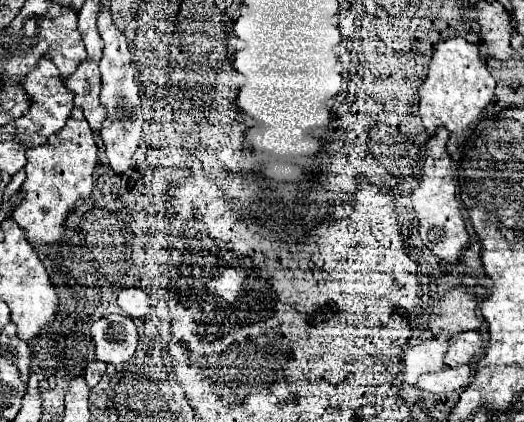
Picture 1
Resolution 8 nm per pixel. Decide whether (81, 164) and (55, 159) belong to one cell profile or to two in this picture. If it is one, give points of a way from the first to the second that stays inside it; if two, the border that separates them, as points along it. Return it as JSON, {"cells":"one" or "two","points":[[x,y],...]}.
{"cells":"one","points":[[68,161]]}

